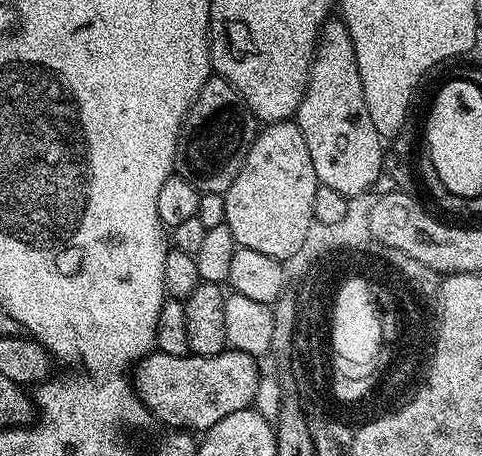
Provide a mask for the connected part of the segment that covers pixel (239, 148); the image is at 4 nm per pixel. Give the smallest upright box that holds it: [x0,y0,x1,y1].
[174,75,259,194]

